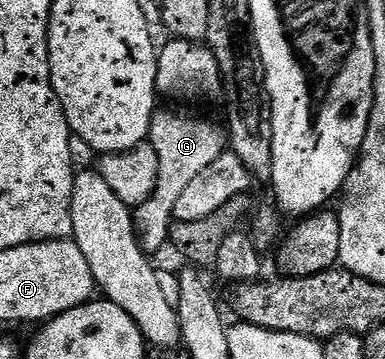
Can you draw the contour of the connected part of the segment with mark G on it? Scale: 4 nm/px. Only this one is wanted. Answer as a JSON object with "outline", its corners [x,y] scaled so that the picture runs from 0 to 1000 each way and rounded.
{"outline":[[[416,304],[395,323],[382,396],[392,398],[400,426],[410,426],[410,504],[395,546],[369,574],[351,579],[348,607],[364,691],[379,705],[397,705],[395,699],[416,699],[426,685],[439,685],[452,571],[462,571],[462,549],[473,549],[483,515],[494,515],[514,482],[527,482],[538,465],[556,460],[556,448],[566,448],[566,437],[587,426],[587,365],[574,345],[569,354],[509,320]]]}

